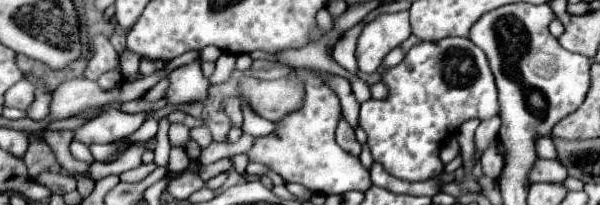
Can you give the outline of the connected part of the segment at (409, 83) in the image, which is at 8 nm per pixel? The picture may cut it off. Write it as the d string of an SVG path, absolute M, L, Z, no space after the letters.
M446 37L444 41L420 41L414 45L400 65L382 73L382 83L388 87L388 97L382 101L366 101L360 109L360 127L368 135L368 147L376 163L390 175L404 181L428 181L444 171L440 161L440 145L452 137L456 129L472 119L488 119L498 113L496 85L486 55L468 37Z

